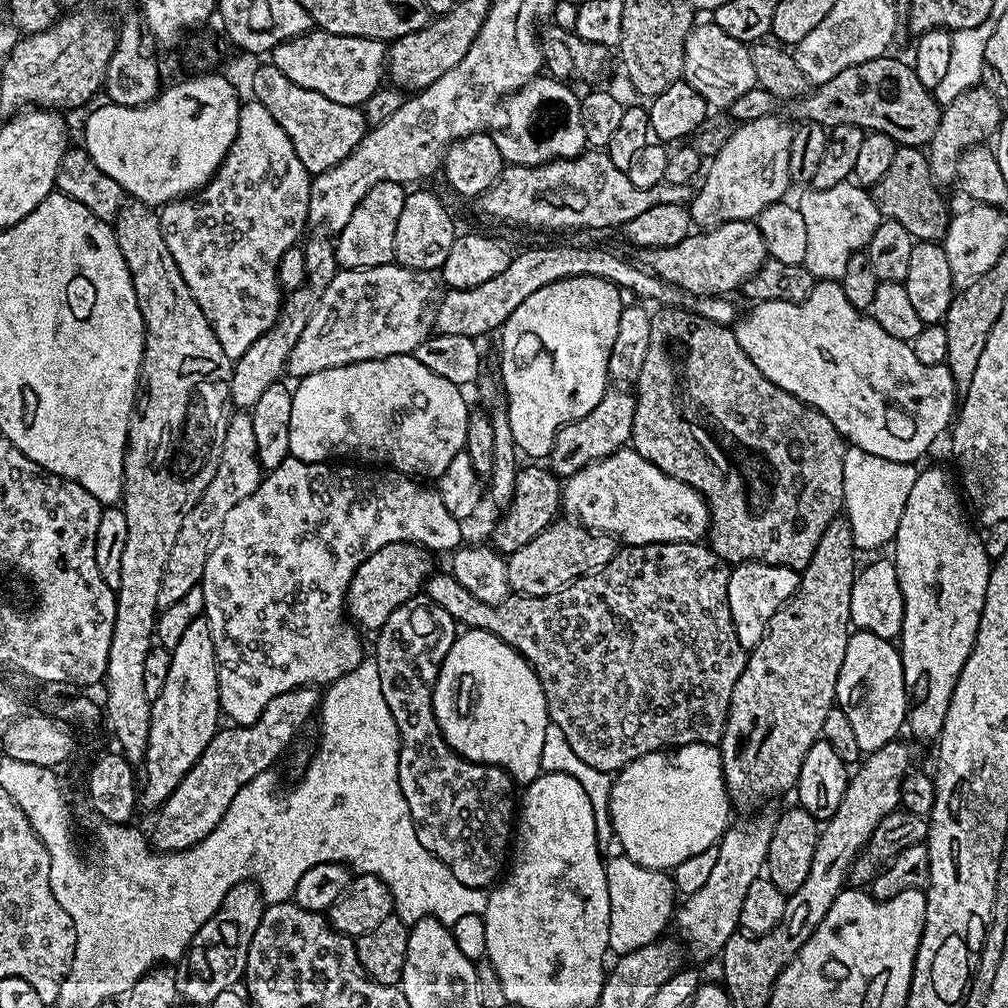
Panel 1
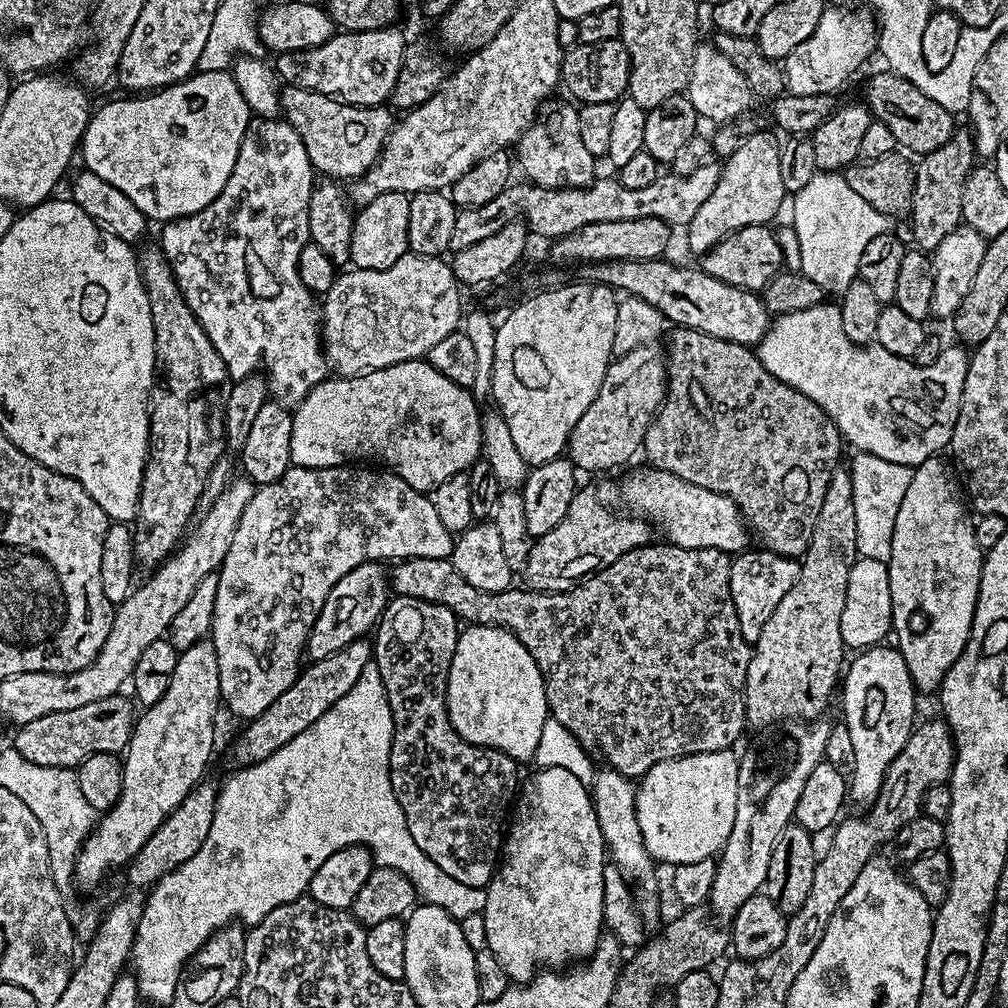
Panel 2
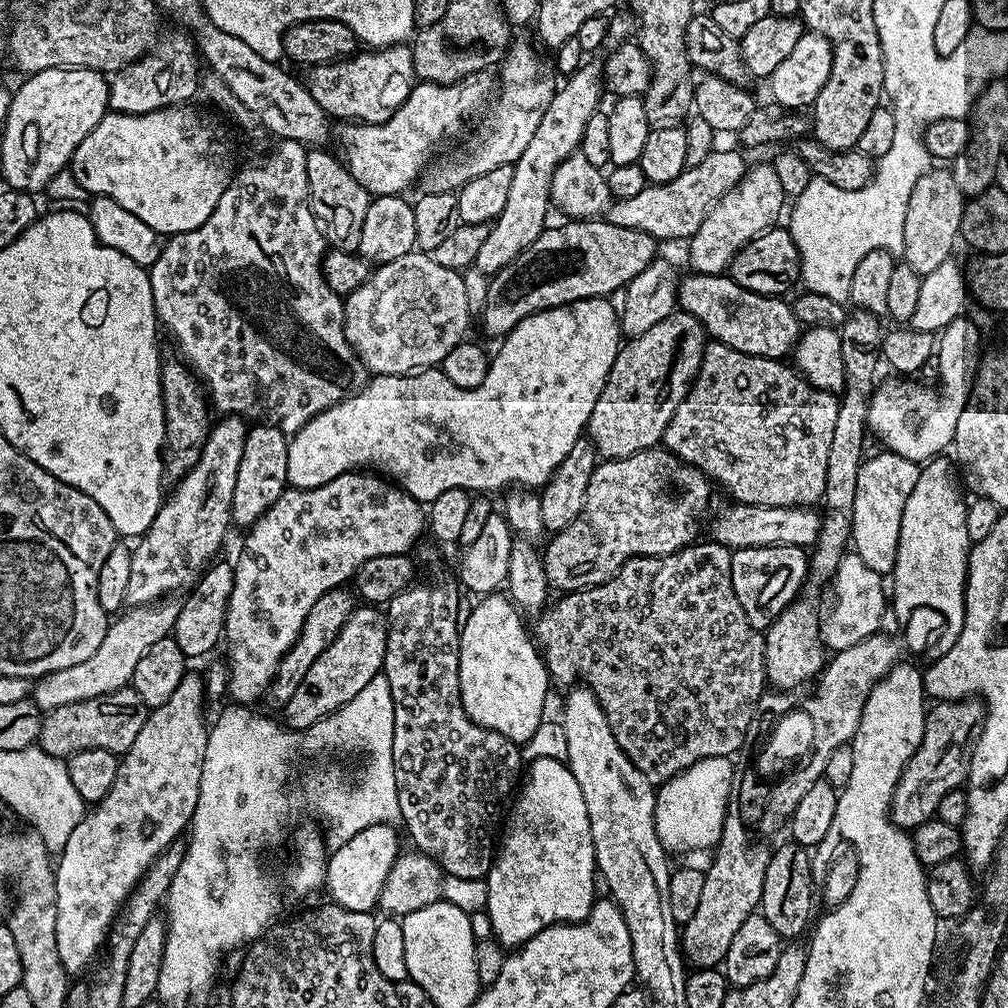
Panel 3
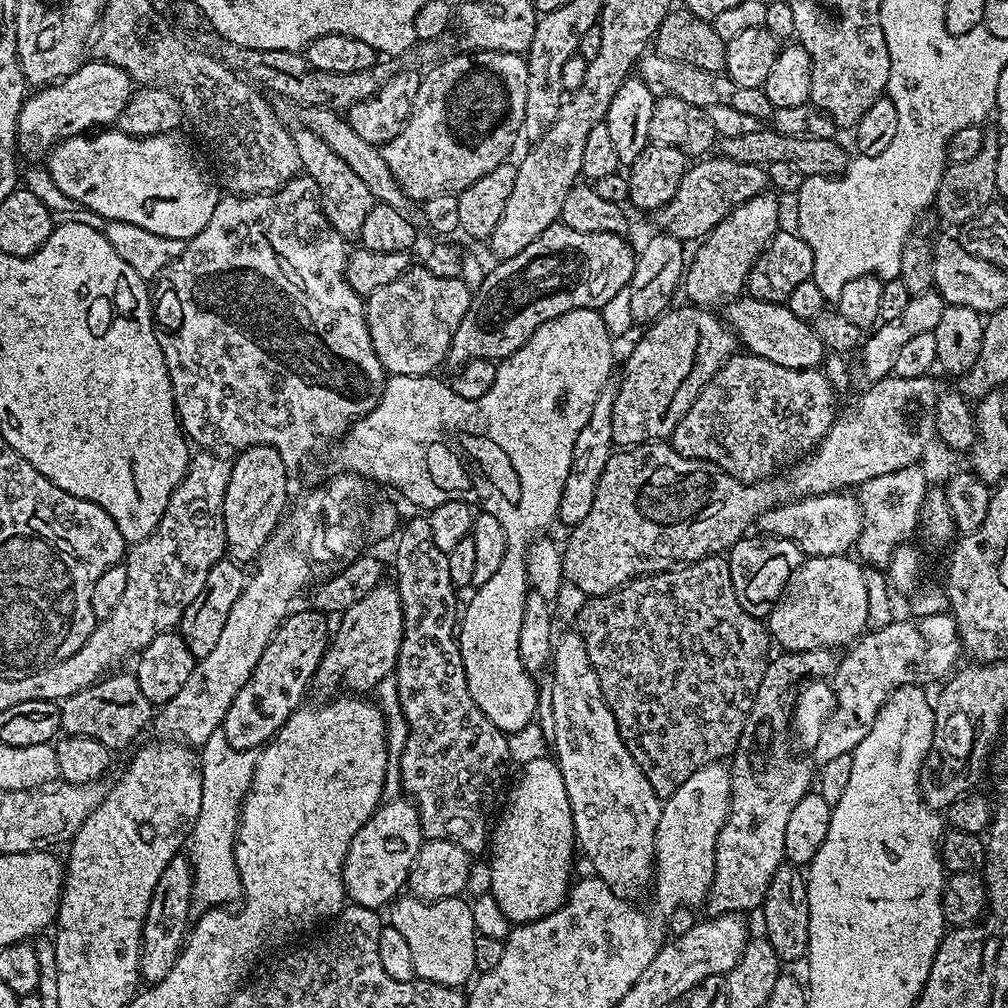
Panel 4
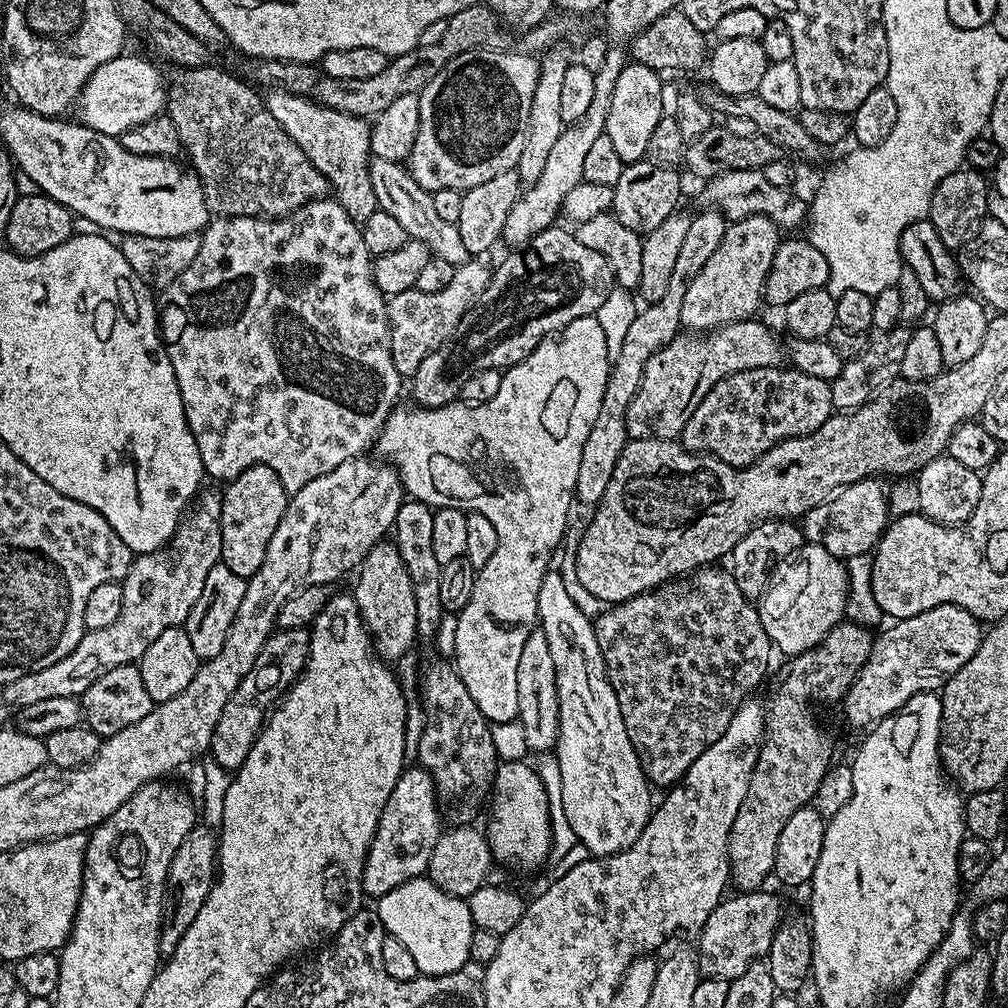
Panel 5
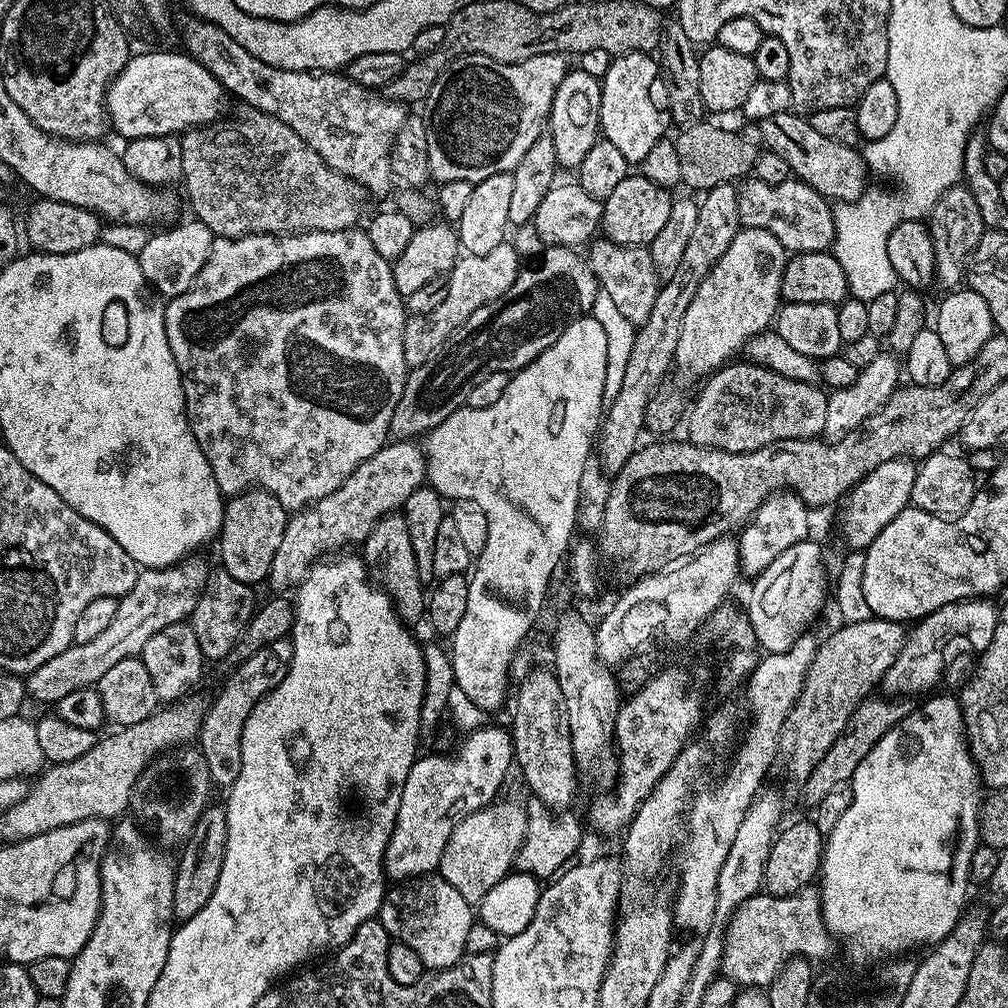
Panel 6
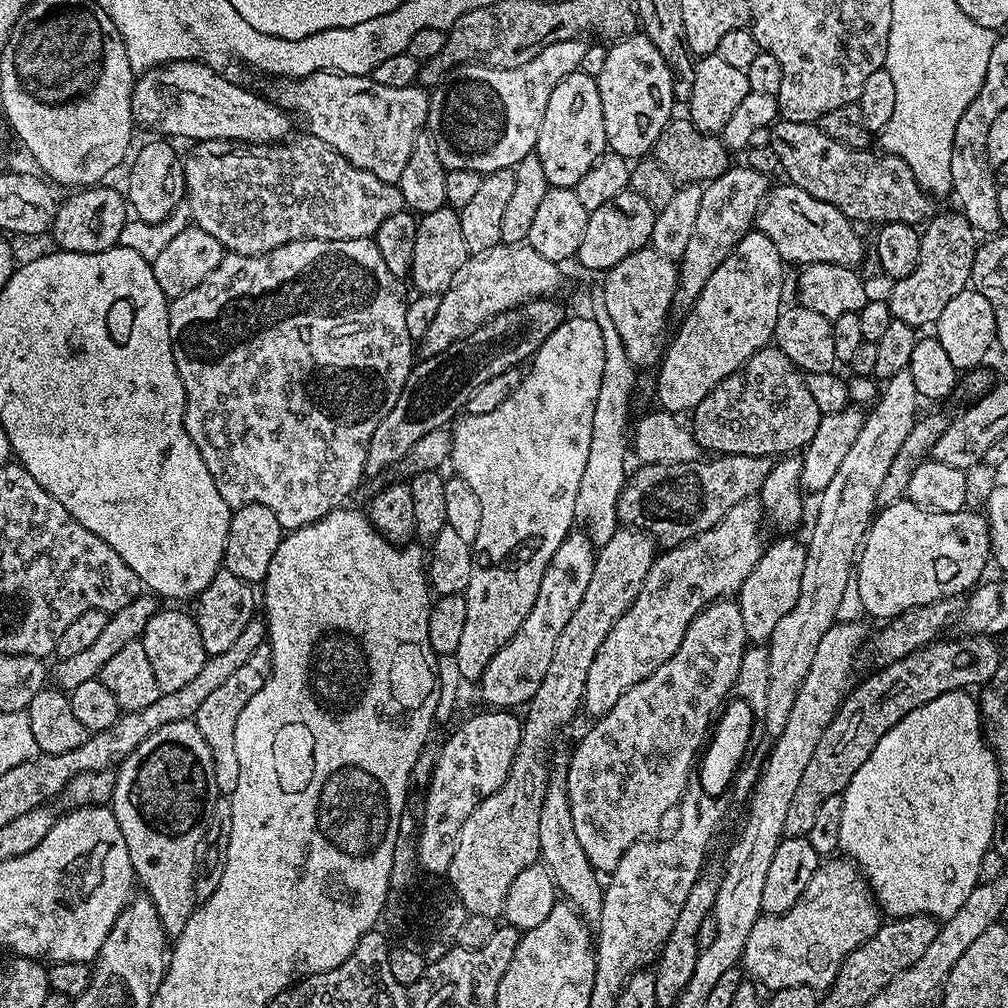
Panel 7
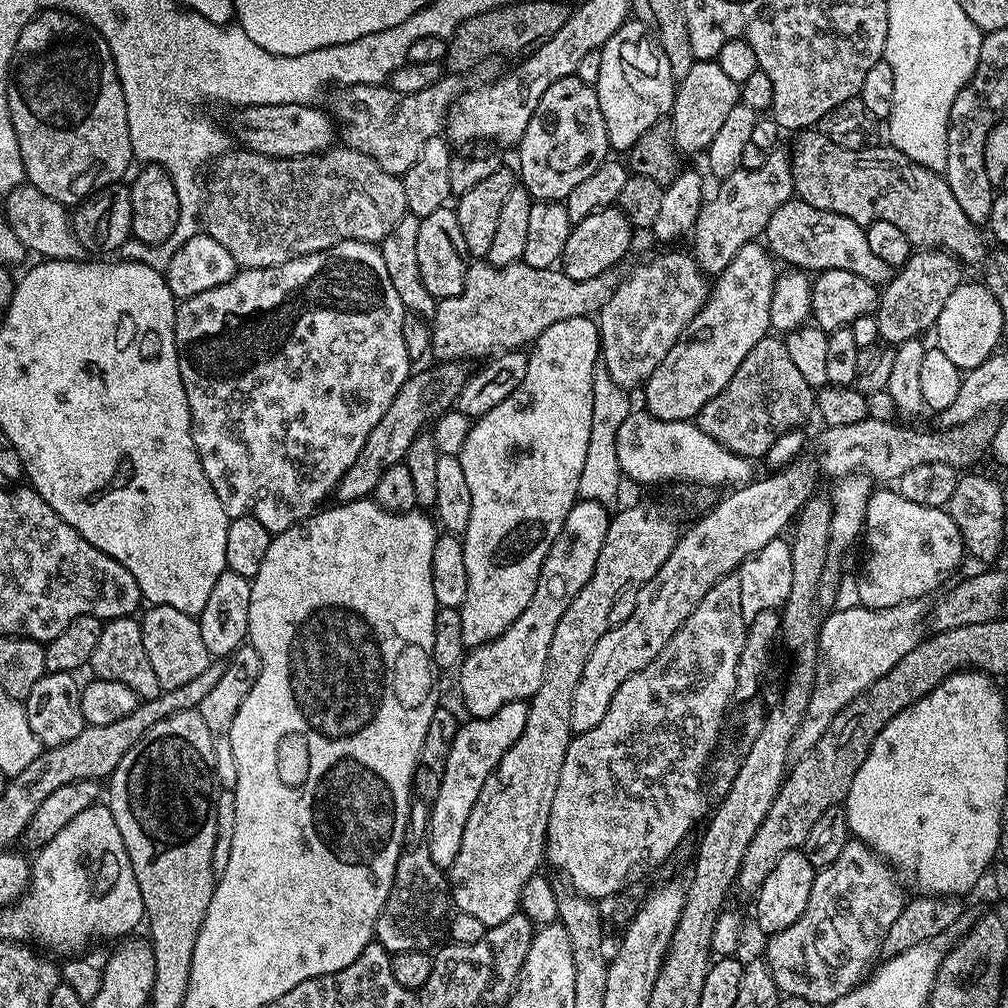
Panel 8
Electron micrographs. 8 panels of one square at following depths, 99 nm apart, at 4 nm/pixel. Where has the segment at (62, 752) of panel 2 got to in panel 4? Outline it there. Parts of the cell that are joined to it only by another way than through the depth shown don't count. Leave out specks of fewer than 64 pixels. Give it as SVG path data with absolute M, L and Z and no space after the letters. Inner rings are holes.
M131 671L120 672L117 676L107 675L89 688L78 690L60 704L60 726L69 736L93 736L107 748L124 748L144 727L154 720L154 706L142 694L135 675Z

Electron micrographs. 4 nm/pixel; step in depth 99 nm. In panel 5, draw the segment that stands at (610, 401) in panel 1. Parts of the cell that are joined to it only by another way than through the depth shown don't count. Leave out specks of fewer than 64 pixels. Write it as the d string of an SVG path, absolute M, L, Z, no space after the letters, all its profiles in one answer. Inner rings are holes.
M760 318L739 320L699 334L678 334L646 362L642 382L626 410L626 430L634 440L676 440L698 402L720 380L746 370L779 368L780 340Z

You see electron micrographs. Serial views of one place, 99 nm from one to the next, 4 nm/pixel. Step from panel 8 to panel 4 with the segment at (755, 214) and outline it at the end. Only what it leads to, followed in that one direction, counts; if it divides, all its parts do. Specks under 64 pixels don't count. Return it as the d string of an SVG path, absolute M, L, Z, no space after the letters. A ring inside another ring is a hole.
M609 382L598 394L598 402L594 402L594 410L590 414L590 422L578 430L578 438L574 442L574 454L570 462L570 474L566 474L562 486L562 502L558 502L556 515L559 523L574 526L590 514L590 506L594 503L594 494L598 494L598 478L602 478L602 470L606 470L606 462L612 457L612 410L616 397L616 384Z

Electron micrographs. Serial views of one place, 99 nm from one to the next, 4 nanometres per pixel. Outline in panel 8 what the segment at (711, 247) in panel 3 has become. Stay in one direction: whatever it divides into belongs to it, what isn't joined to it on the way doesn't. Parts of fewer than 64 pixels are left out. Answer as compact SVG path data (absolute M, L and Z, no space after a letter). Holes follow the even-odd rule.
M753 242L742 246L742 250L738 250L738 254L730 258L730 266L726 266L726 270L722 270L720 275L715 277L710 295L700 307L699 314L692 319L690 326L686 326L686 330L678 338L670 354L666 354L662 362L658 362L654 374L650 374L650 378L644 381L643 407L651 416L663 420L695 421L700 415L702 406L706 406L710 398L717 396L728 385L730 378L734 378L734 370L742 366L742 358L746 358L746 354L750 354L750 350L758 346L760 339L769 335L772 328L770 298L774 298L777 275L777 261L763 243Z

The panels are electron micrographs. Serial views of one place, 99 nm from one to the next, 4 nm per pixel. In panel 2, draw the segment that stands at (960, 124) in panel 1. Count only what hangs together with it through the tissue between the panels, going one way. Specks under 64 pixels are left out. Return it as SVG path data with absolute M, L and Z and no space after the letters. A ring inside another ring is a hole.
M957 130L944 146L919 157L915 165L914 194L912 195L912 236L916 239L915 247L929 254L935 252L938 242L946 238L955 228L961 227L962 186L966 186L968 173L977 159L976 147L972 144L972 134L968 130Z

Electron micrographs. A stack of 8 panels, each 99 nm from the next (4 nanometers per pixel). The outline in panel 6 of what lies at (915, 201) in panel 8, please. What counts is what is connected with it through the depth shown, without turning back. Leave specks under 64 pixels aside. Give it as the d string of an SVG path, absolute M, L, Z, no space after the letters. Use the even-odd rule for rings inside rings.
M789 110L759 121L759 124L764 139L763 147L778 154L790 165L795 179L813 188L825 200L851 202L869 191L870 173L863 155L856 148L841 146L831 138L818 134L818 130L814 130L811 119Z

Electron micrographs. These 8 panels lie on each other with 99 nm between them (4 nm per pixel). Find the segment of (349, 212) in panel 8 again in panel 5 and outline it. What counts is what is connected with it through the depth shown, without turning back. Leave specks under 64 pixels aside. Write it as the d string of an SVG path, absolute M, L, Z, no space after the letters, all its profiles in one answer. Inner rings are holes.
M216 67L177 71L176 81L173 84L171 81L170 91L166 96L166 114L178 130L183 155L192 159L190 168L200 179L209 213L220 218L279 218L297 212L311 200L327 197L330 192L328 180L308 161L306 154L302 154L290 134L286 134L286 130L282 130L278 122L274 122L274 114L270 114L265 97L251 83L248 85Z

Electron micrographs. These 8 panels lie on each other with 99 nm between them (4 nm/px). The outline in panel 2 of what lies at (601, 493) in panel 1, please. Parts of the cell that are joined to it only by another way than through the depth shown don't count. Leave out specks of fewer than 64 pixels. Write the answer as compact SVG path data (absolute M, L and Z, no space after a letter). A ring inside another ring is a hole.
M636 468L620 484L620 496L637 517L660 528L668 528L667 543L680 548L716 548L719 552L739 554L749 547L750 529L740 508L720 492L694 486L660 468Z

